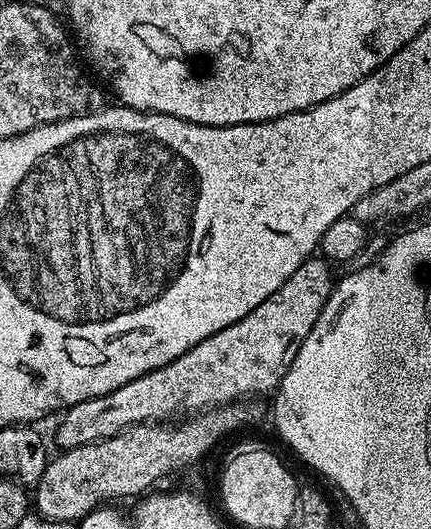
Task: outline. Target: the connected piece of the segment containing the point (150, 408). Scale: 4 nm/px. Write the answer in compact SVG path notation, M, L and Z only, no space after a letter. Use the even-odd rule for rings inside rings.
M317 255L310 257L295 275L291 275L291 279L287 279L287 283L283 283L283 287L279 287L279 291L275 291L275 295L263 299L263 303L259 303L255 311L243 315L239 323L215 331L211 339L195 343L195 347L179 355L179 359L147 375L139 375L139 379L131 379L131 383L123 383L123 387L107 395L75 403L57 425L56 448L61 451L74 449L114 437L132 425L169 423L185 414L196 415L219 405L231 405L242 399L261 399L257 397L272 394L281 386L291 363L295 363L303 339L311 335L315 319L319 319L333 293L335 276L329 269L332 269L330 262Z

